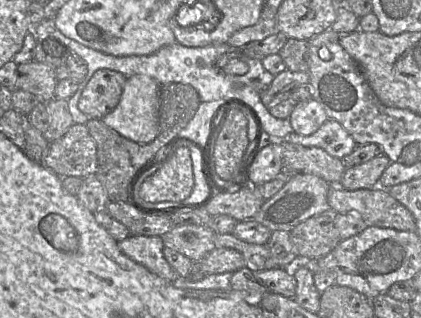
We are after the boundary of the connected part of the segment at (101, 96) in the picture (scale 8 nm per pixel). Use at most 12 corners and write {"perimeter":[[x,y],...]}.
{"perimeter":[[97,70],[81,93],[79,110],[102,119],[118,105],[126,79]]}

